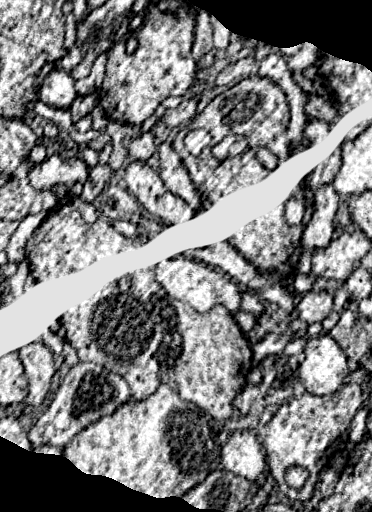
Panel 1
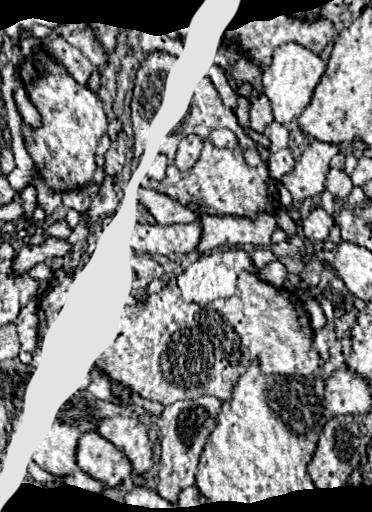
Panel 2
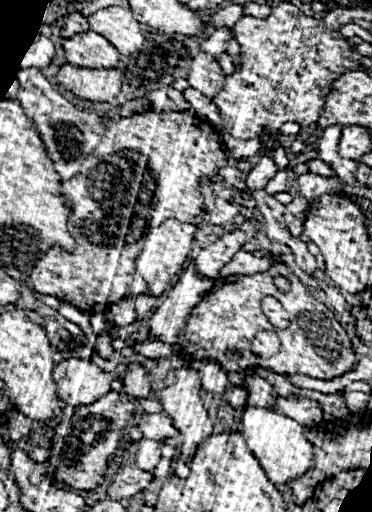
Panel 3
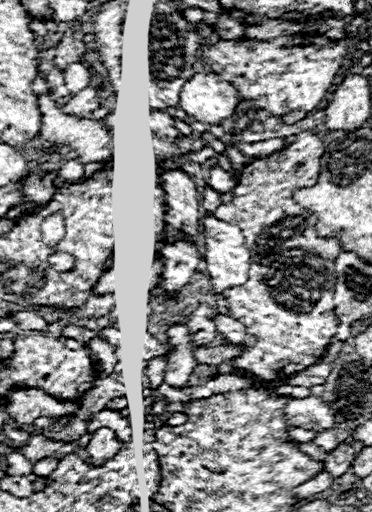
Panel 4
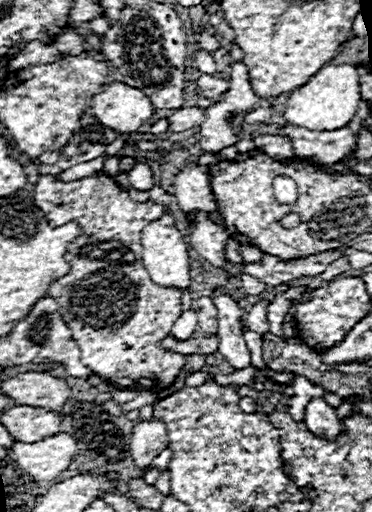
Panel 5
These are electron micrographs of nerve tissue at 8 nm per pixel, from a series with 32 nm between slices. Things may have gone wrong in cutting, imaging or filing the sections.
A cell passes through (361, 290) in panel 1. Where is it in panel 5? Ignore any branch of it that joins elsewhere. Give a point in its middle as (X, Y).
(206, 86)

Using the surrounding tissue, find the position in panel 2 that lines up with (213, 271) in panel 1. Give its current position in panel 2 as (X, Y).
(218, 251)

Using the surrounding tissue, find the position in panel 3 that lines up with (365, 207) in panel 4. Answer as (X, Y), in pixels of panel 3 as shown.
(24, 197)

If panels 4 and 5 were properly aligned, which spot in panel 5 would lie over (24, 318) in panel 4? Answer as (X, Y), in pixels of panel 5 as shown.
(343, 259)

